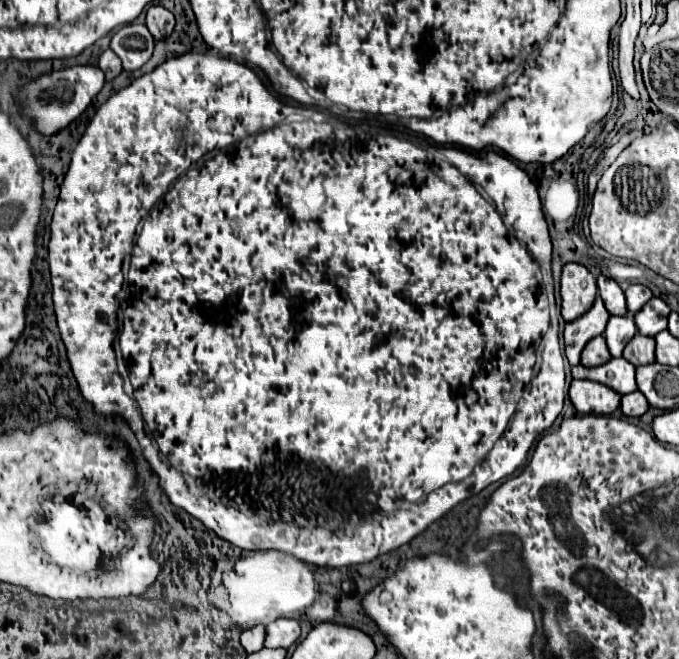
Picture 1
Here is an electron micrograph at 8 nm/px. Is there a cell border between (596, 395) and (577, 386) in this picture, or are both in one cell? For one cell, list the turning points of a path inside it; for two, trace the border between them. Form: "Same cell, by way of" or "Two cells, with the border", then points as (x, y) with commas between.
Same cell, by way of (587, 386)

